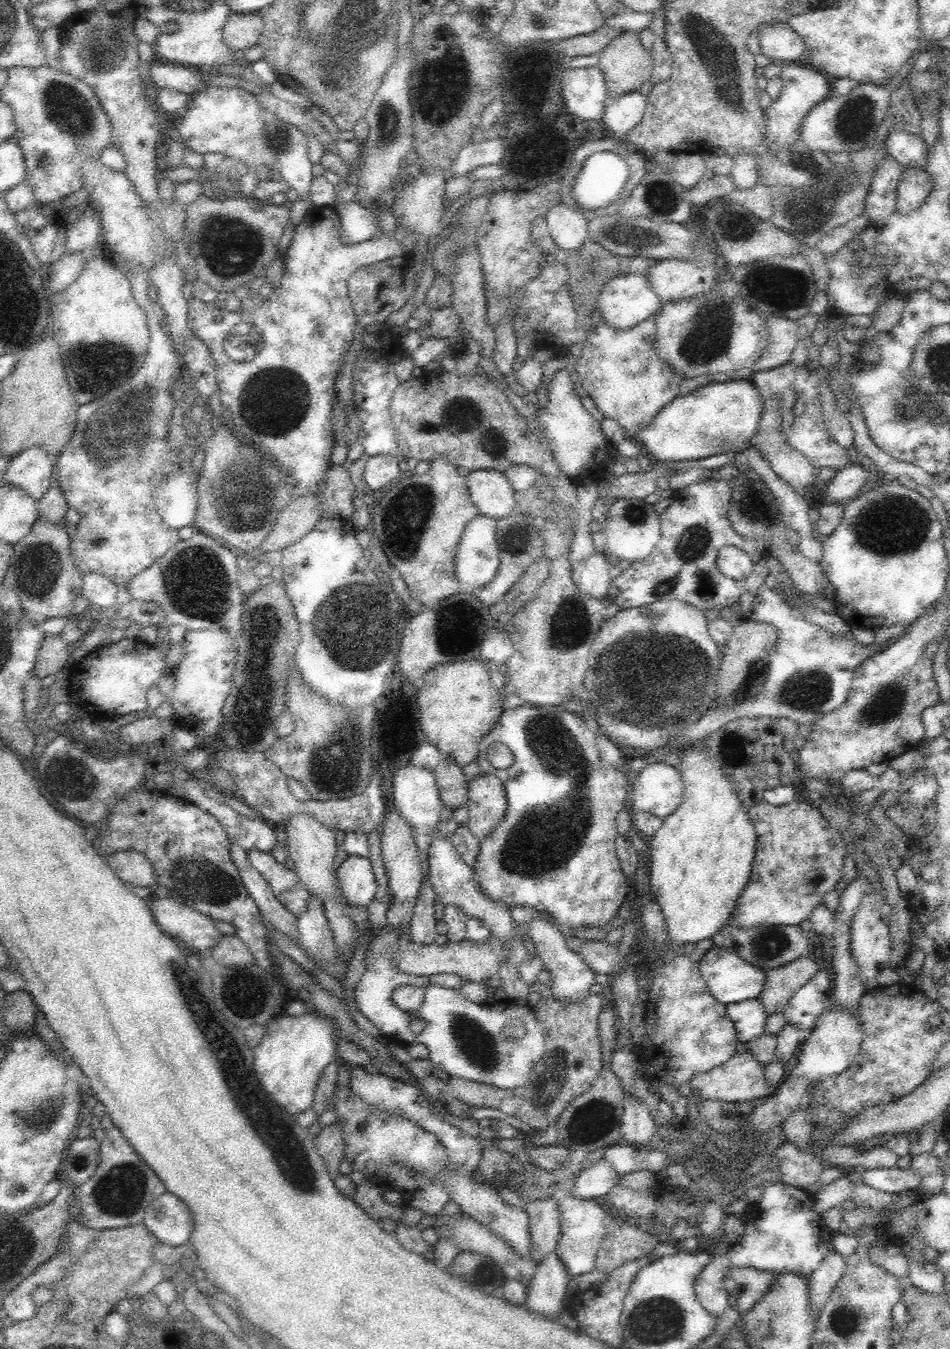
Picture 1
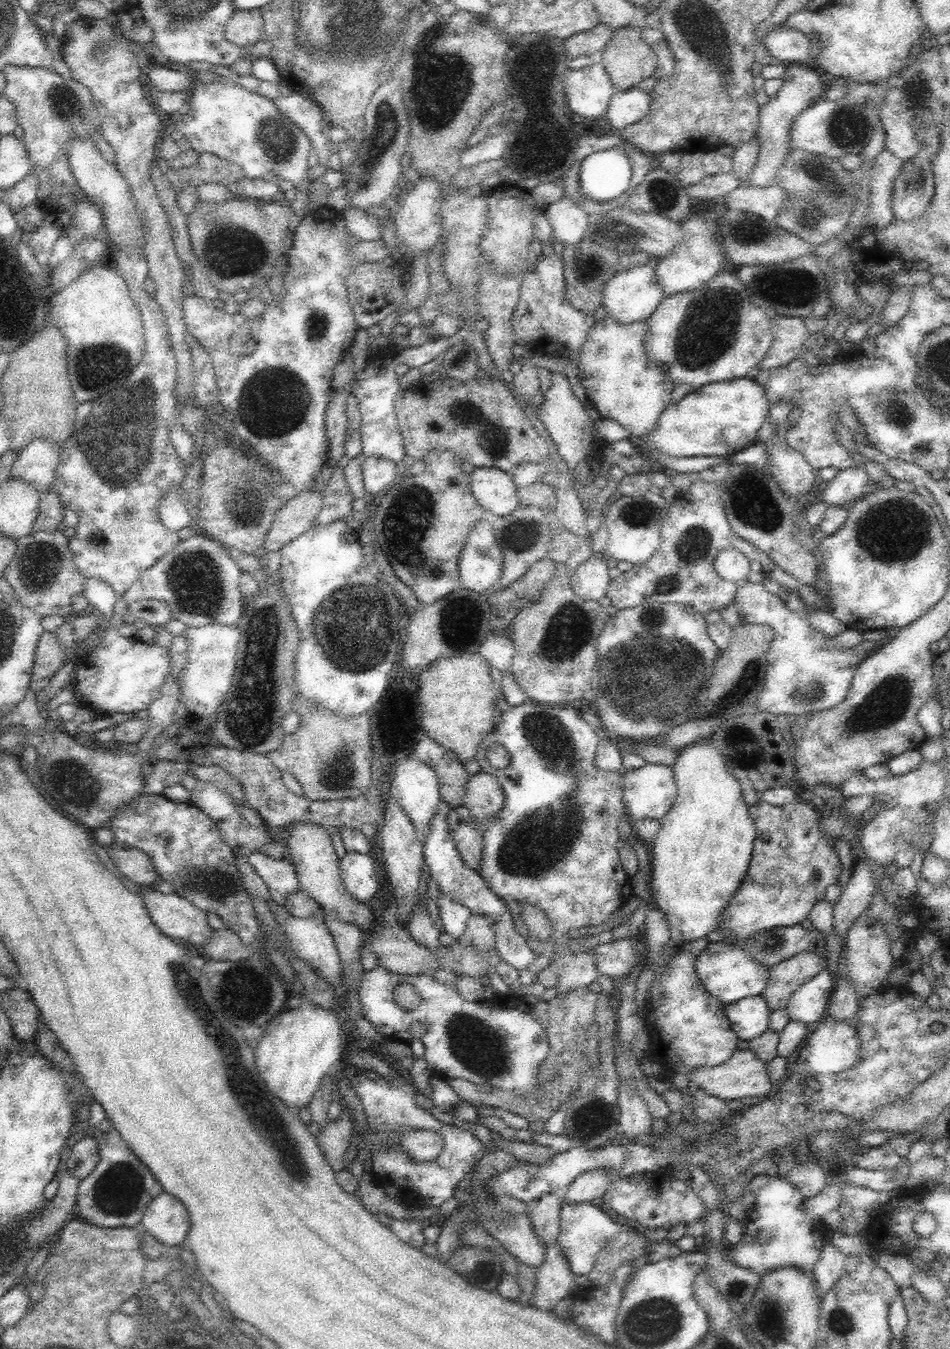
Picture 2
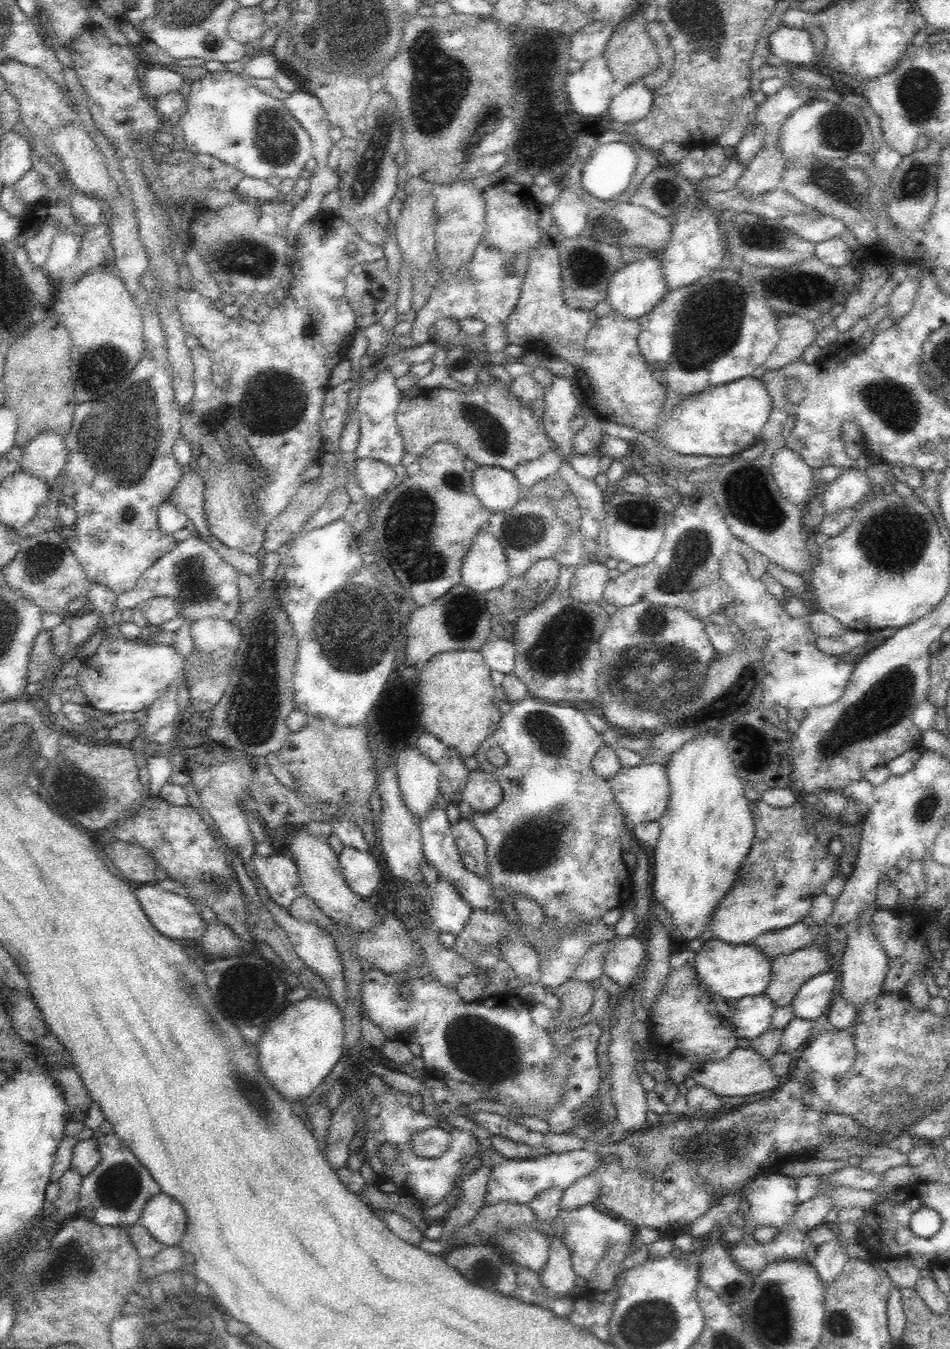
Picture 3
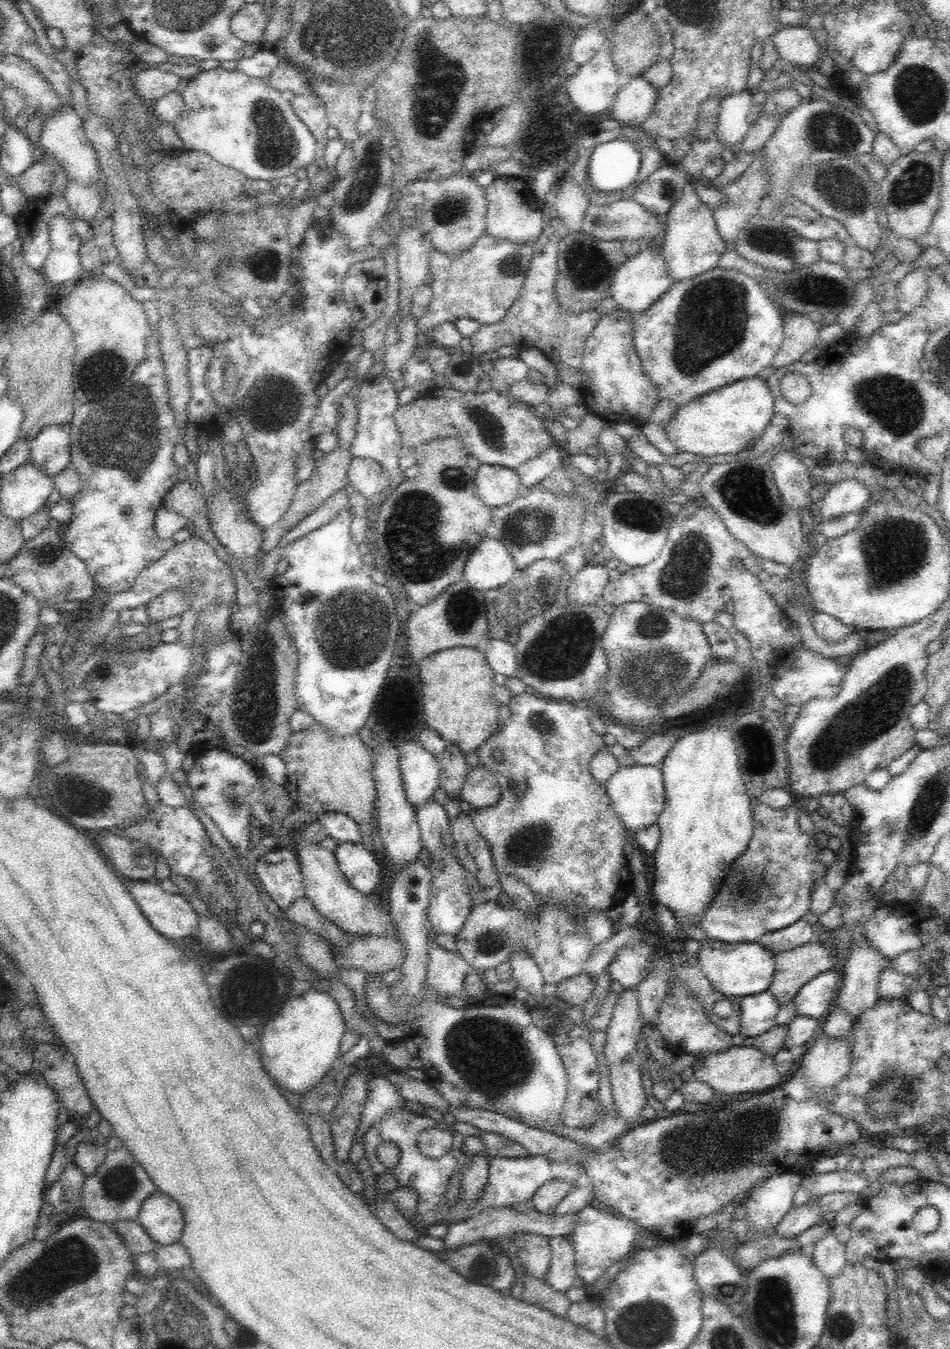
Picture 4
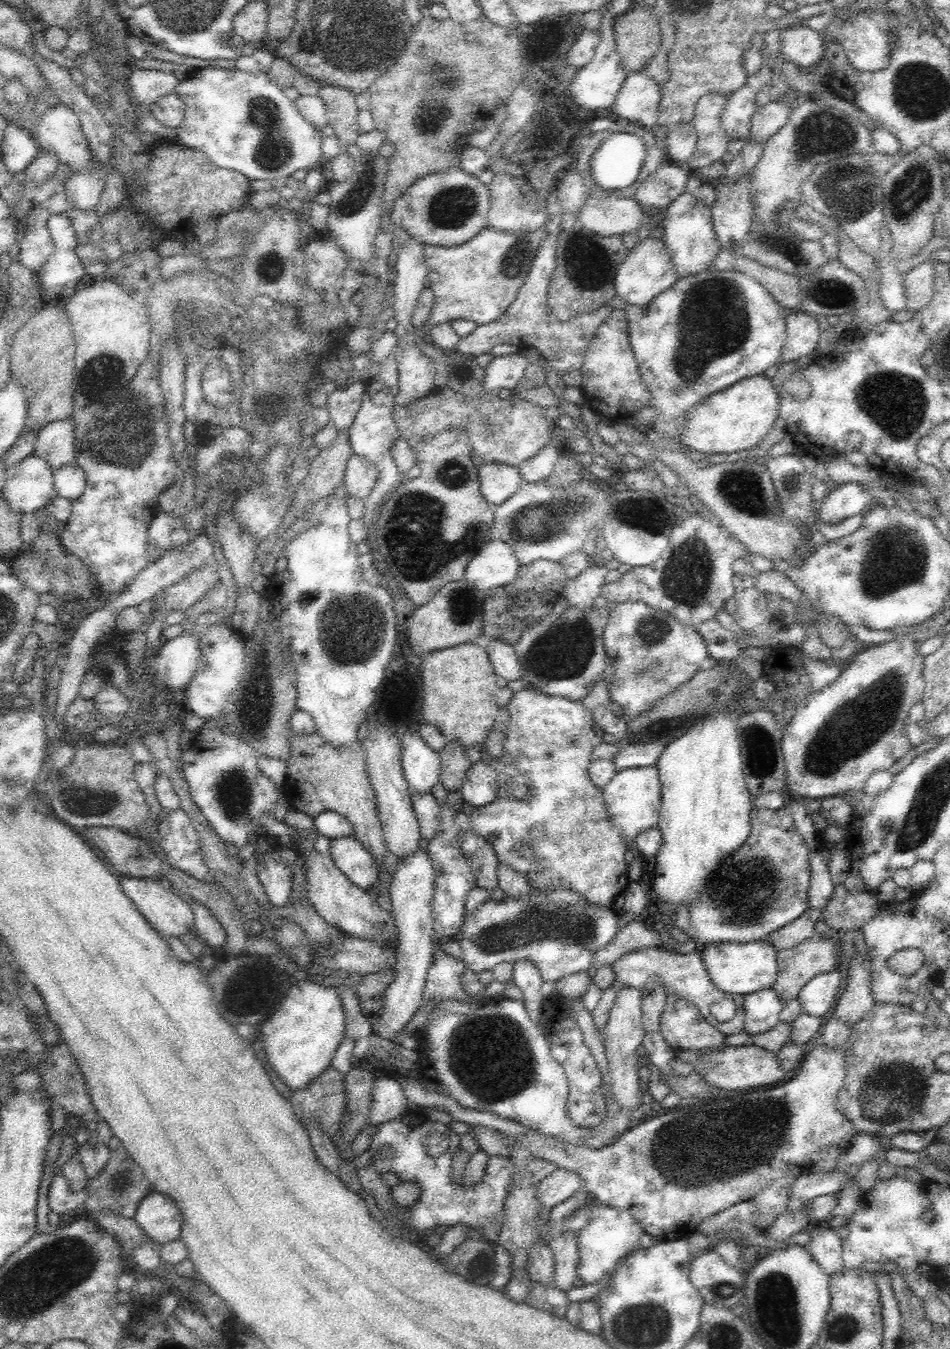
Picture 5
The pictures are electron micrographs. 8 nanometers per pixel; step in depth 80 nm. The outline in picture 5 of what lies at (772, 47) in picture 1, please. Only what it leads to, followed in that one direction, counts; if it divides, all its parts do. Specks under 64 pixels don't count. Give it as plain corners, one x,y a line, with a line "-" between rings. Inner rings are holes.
793,24
790,28
781,29
781,53
787,61
798,65
803,72
810,70
811,65
824,63
824,52
828,43
827,38
801,24

